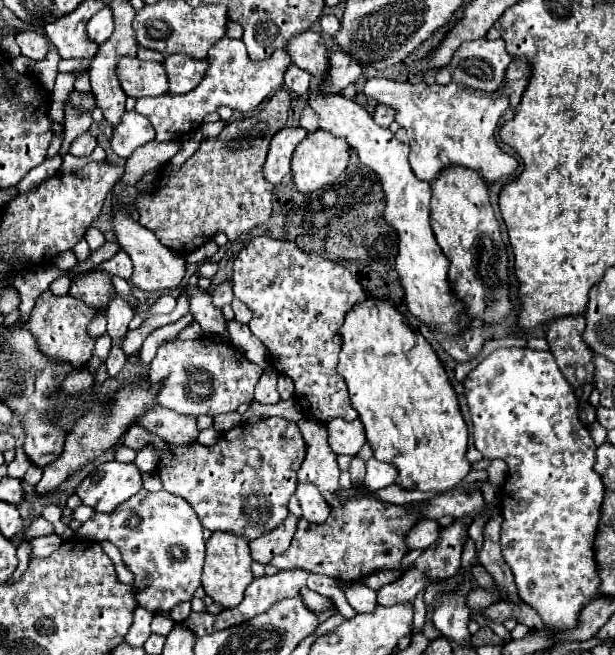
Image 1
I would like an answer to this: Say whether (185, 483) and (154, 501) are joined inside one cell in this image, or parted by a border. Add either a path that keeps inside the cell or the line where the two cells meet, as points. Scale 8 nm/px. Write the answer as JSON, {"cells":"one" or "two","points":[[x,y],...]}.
{"cells":"two","points":[[163,489],[184,498],[193,507],[204,528]]}

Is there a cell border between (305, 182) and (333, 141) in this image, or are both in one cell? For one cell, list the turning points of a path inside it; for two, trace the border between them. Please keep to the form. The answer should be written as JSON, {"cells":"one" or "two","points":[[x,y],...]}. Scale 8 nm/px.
{"cells":"one","points":[[325,165]]}

